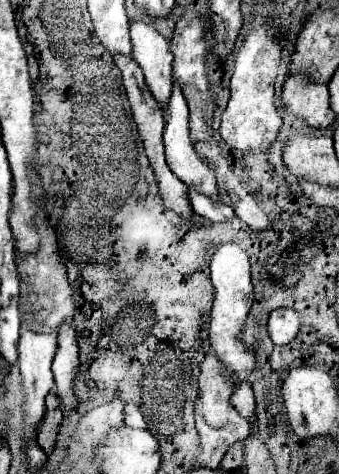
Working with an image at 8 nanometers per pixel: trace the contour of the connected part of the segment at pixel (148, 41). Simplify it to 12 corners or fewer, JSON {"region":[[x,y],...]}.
{"region":[[148,16],[130,20],[132,58],[166,106],[172,52]]}

